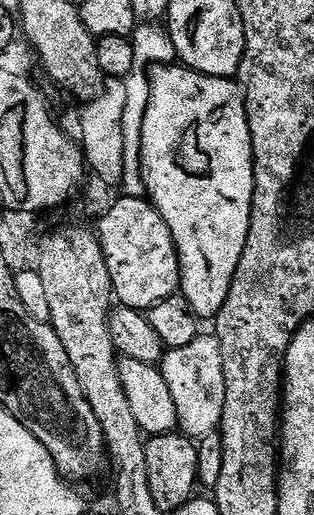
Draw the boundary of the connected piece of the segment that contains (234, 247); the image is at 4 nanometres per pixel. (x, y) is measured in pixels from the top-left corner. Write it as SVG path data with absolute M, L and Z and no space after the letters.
M155 65L149 68L148 78L150 96L148 97L148 109L144 113L142 129L142 180L146 186L146 195L159 211L160 217L167 223L174 238L181 275L180 294L186 298L188 305L192 305L199 320L213 320L220 313L224 301L228 301L228 289L232 289L232 277L236 273L236 265L240 265L240 257L244 253L244 245L248 241L248 229L250 228L250 214L254 200L254 150L246 116L246 98L242 96L242 88L234 79L201 75L199 71L194 71L191 67Z

